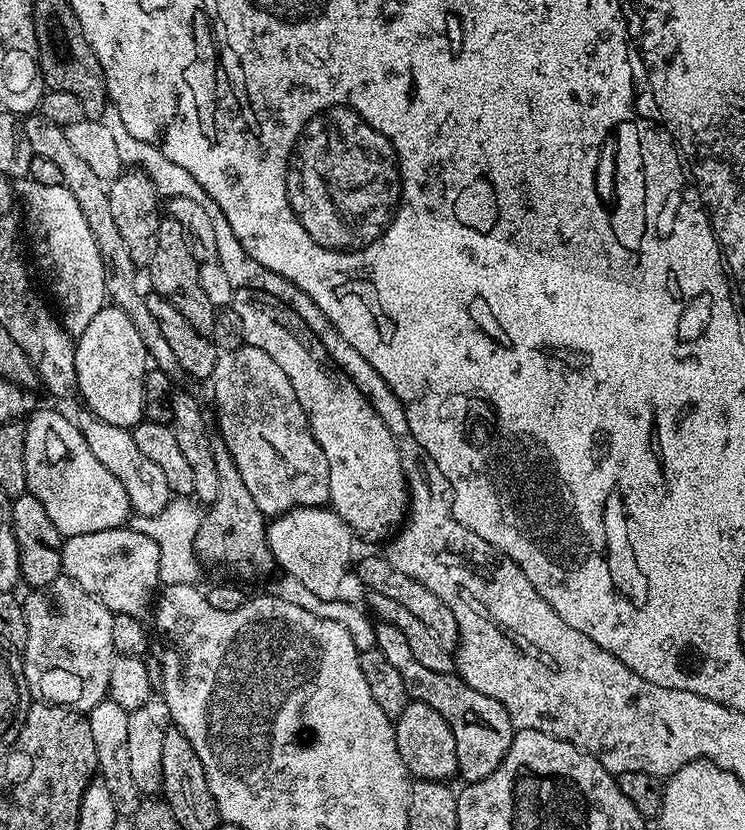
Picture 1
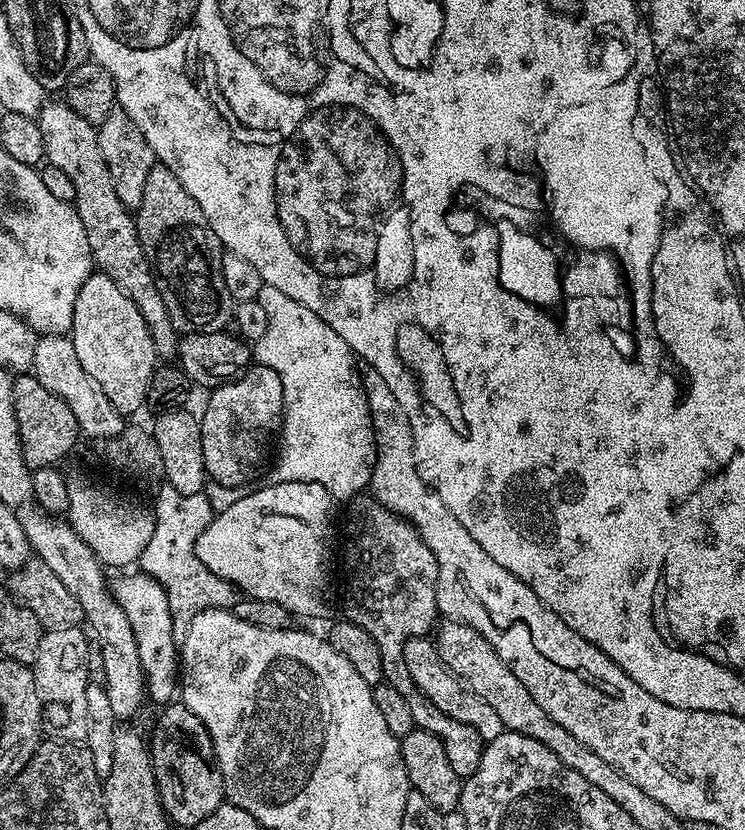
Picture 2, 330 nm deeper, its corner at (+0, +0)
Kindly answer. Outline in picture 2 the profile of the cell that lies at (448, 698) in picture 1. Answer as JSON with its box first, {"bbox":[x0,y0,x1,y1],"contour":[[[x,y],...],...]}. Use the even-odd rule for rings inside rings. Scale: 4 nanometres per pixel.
{"bbox":[343,494,485,778],"contour":[[[371,494],[352,497],[347,501],[346,508],[348,508],[348,521],[344,524],[344,572],[348,577],[344,580],[343,615],[358,626],[362,626],[362,630],[366,630],[366,634],[370,634],[374,642],[378,642],[378,654],[382,654],[384,680],[390,686],[394,686],[394,690],[398,690],[402,698],[406,698],[410,706],[410,714],[414,714],[416,727],[434,734],[434,738],[442,742],[442,750],[446,750],[446,759],[450,761],[454,774],[462,778],[472,776],[474,770],[478,770],[478,762],[482,762],[485,740],[478,734],[478,730],[474,730],[474,726],[457,722],[454,718],[442,714],[438,706],[431,704],[420,693],[418,686],[414,686],[414,678],[410,678],[410,670],[406,670],[404,661],[406,642],[415,636],[427,637],[437,627],[438,562],[426,546],[426,542],[422,542],[416,529],[405,523],[401,517],[395,516],[390,510],[386,510],[386,506],[379,504]]]}

